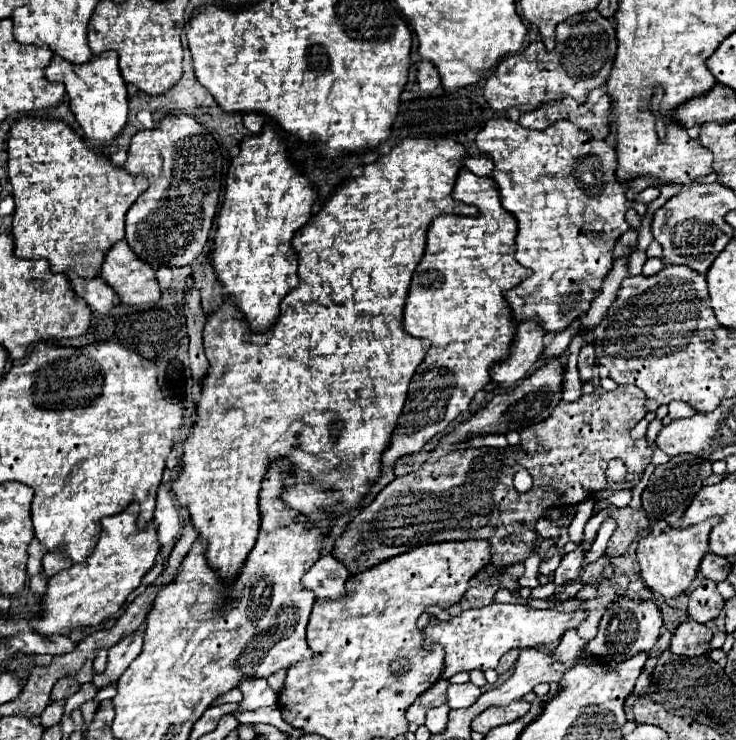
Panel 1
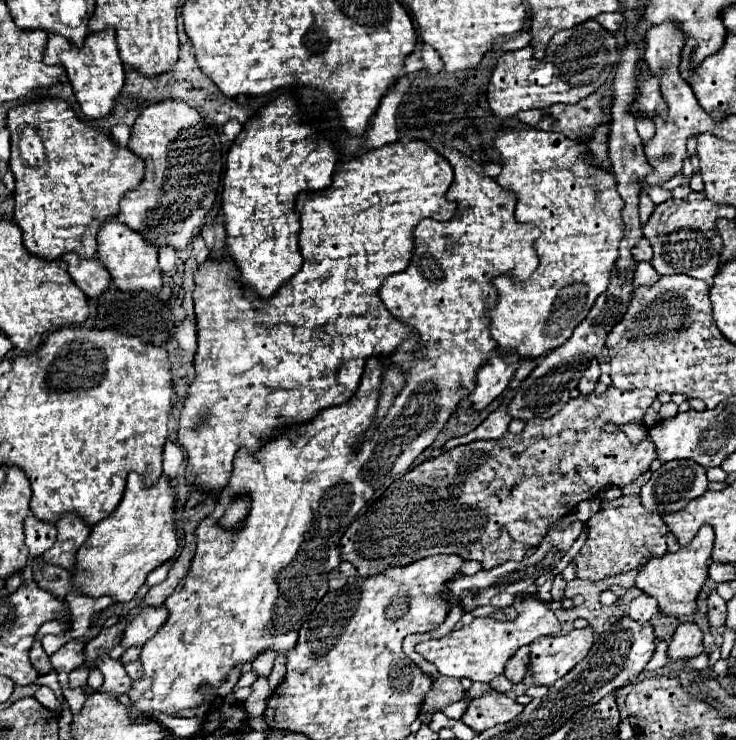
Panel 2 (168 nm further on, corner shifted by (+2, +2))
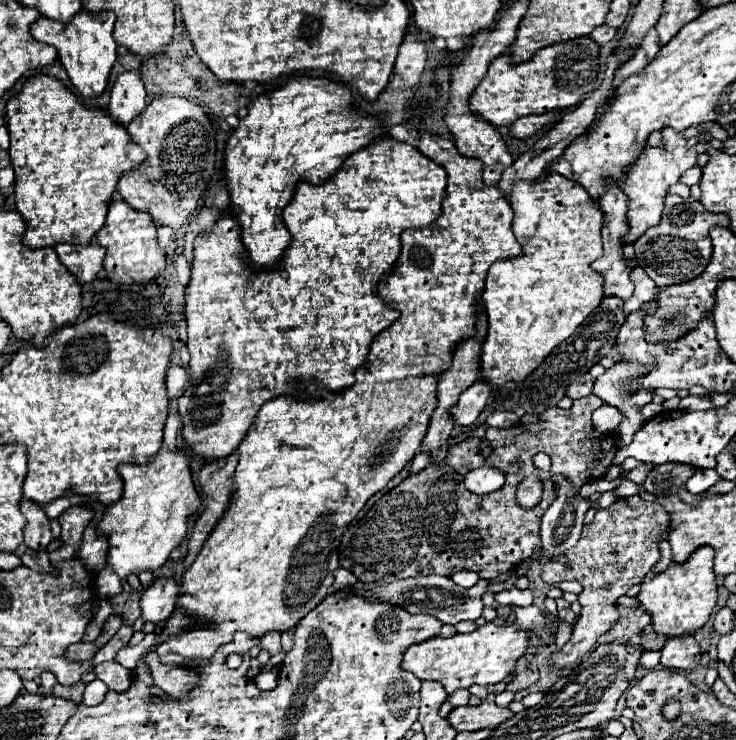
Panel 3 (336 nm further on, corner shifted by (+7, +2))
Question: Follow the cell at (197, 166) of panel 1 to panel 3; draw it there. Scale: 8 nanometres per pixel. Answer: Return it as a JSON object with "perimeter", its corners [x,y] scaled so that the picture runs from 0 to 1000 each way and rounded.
{"perimeter":[[[216,131],[216,134],[208,134],[197,145],[197,150],[189,153],[173,169],[173,180],[178,185],[178,191],[186,193],[200,207],[200,215],[189,226],[183,226],[181,231],[175,231],[173,236],[167,236],[162,242],[159,261],[164,264],[167,272],[173,272],[173,277],[178,282],[202,288],[205,296],[211,299],[211,304],[227,304],[235,312],[243,312],[254,299],[268,293],[270,269],[279,261],[279,255],[287,245],[289,228],[292,228],[292,174],[287,169],[287,164],[270,147],[270,142],[265,142],[249,131]]]}

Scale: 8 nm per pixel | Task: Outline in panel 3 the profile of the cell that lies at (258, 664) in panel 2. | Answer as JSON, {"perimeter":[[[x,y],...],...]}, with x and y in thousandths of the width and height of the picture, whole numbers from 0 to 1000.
{"perimeter":[[[363,855],[363,861],[355,861],[352,874],[357,880],[363,880],[365,888],[371,888],[371,885],[382,882],[382,866],[379,866],[379,861],[382,861],[382,855]]]}

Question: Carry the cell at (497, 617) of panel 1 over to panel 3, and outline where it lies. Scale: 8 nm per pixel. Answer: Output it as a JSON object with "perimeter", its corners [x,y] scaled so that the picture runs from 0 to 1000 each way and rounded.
{"perimeter":[[[730,818],[702,820],[702,836],[697,845],[675,847],[673,842],[659,842],[635,858],[626,855],[618,855],[613,861],[594,858],[580,866],[561,869],[550,880],[545,899],[572,920],[575,918],[596,920],[607,931],[607,936],[615,936],[618,931],[626,928],[637,928],[643,923],[648,926],[678,923],[700,904],[702,891],[716,880],[719,858],[740,850],[740,845],[743,845],[743,831]]]}

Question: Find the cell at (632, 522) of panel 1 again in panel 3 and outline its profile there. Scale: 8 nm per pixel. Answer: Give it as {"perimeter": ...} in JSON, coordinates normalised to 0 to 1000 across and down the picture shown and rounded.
{"perimeter":[[[868,669],[846,672],[825,688],[814,688],[806,704],[792,712],[787,734],[740,764],[740,788],[787,785],[792,791],[792,799],[787,804],[792,826],[787,839],[779,845],[776,864],[749,885],[754,904],[784,899],[792,891],[792,885],[798,885],[808,874],[808,866],[836,845],[841,834],[836,823],[838,807],[849,804],[857,791],[868,791],[874,780],[895,758],[895,734],[906,709],[906,691],[893,677],[882,680]]]}

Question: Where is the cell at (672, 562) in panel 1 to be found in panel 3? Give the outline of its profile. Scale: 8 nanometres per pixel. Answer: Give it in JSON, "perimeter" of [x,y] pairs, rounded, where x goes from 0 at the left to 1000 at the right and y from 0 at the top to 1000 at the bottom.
{"perimeter":[[[952,736],[931,761],[912,761],[906,772],[876,782],[868,791],[871,799],[865,809],[871,820],[885,828],[885,839],[893,855],[904,855],[912,861],[931,858],[955,847],[969,828],[969,820],[974,815],[974,791],[969,785],[969,742],[963,736]]]}

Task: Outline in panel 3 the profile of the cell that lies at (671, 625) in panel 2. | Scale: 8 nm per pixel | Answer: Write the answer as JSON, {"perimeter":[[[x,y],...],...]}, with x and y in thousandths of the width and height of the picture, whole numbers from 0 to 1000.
{"perimeter":[[[879,845],[879,847],[871,853],[871,872],[874,872],[874,877],[879,877],[879,880],[898,880],[901,872],[904,872],[904,866],[906,866],[906,861],[898,858],[898,855],[893,855],[893,853],[887,850],[887,845]]]}

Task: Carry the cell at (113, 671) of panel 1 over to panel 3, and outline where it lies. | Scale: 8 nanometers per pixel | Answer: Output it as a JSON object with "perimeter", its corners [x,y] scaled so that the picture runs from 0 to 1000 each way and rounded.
{"perimeter":[[[211,782],[194,799],[192,807],[192,836],[197,842],[219,845],[227,839],[238,826],[238,807],[240,807],[240,788],[235,782]]]}

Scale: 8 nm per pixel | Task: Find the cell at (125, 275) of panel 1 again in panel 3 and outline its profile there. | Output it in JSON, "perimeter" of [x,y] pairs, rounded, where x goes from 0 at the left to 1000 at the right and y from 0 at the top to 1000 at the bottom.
{"perimeter":[[[154,266],[145,288],[143,304],[135,309],[132,328],[145,336],[143,345],[143,366],[154,382],[202,382],[224,366],[224,342],[213,331],[213,307],[200,293],[200,288],[189,288],[175,282],[175,277],[164,266]]]}

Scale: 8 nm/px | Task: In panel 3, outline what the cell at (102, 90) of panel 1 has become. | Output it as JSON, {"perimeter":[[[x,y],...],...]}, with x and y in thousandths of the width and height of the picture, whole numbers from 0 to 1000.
{"perimeter":[[[115,12],[91,34],[77,31],[77,28],[64,28],[61,23],[53,23],[42,34],[42,47],[45,53],[72,61],[80,72],[80,80],[102,115],[102,120],[115,131],[135,131],[145,112],[151,93],[159,82],[159,61],[154,55],[154,34],[156,34],[156,20],[154,18],[137,18],[137,20],[124,20]]]}

